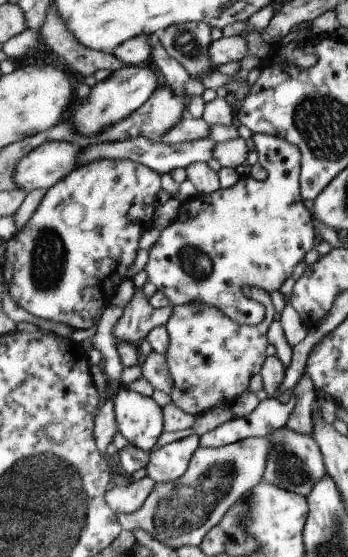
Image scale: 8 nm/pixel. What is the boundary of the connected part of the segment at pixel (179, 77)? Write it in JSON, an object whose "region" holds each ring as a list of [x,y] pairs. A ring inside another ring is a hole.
{"region":[[[160,33],[151,34],[150,44],[152,45],[152,61],[163,75],[164,83],[169,84],[176,95],[185,95],[185,83],[191,79],[188,69],[181,65],[170,53],[167,53],[165,46],[161,43]]]}

